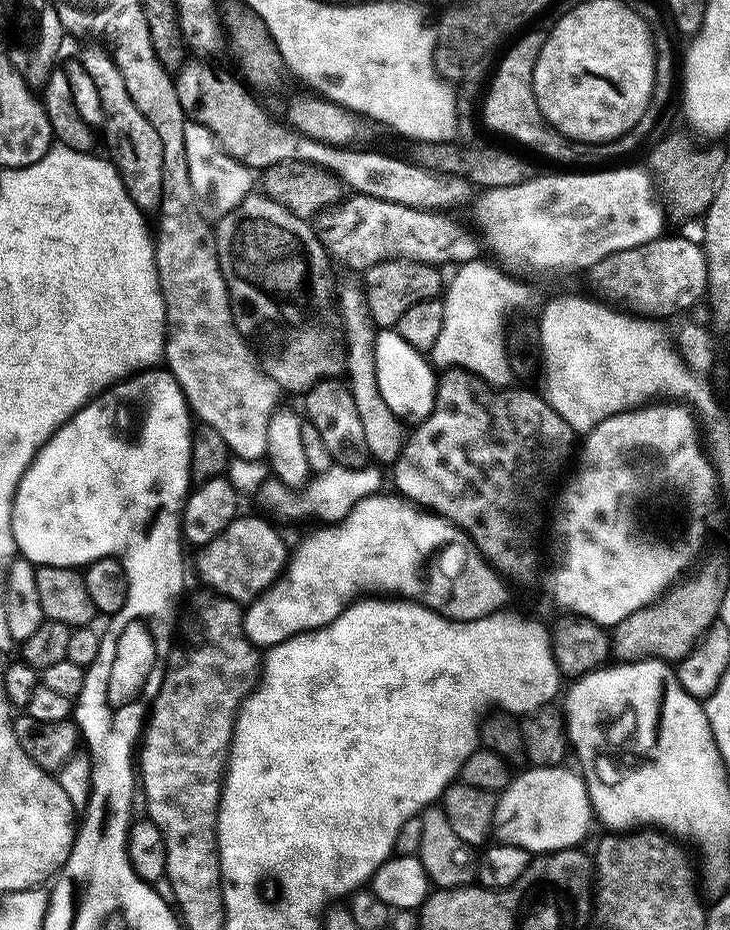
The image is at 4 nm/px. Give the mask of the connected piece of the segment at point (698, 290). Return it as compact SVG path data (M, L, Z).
M661 235L658 240L636 248L618 250L587 269L591 295L597 301L615 306L640 318L672 316L679 308L688 308L705 295L708 287L708 267L703 247L684 236Z

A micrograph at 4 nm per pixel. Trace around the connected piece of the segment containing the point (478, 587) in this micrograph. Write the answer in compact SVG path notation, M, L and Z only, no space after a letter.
M375 494L364 496L357 501L339 522L340 525L332 524L329 528L320 528L317 532L312 532L293 552L290 552L290 559L286 568L292 571L292 576L308 576L308 624L315 624L317 628L325 628L327 624L333 624L349 604L361 599L365 594L379 594L384 598L403 598L408 602L415 602L424 605L431 612L449 613L451 615L475 615L480 616L481 612L488 608L490 597L495 595L496 579L490 570L491 567L484 568L474 557L474 544L469 540L464 532L460 531L456 525L445 520L443 516L437 516L427 510L421 510L412 501L401 498L399 495L384 496L385 494Z

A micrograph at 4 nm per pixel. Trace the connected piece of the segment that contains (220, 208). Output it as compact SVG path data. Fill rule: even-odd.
M189 122L186 126L186 162L190 166L190 186L194 186L196 201L205 220L221 220L247 196L253 195L253 169L248 168L220 149L220 143L201 124Z

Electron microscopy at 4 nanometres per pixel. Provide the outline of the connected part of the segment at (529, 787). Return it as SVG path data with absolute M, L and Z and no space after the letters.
M568 766L558 768L525 767L525 772L515 777L512 783L499 793L496 809L492 818L491 831L496 834L495 839L501 844L513 844L524 848L530 854L543 854L546 852L561 852L564 848L574 848L583 845L584 835L594 825L592 803L588 797L588 787L583 779L576 776Z

